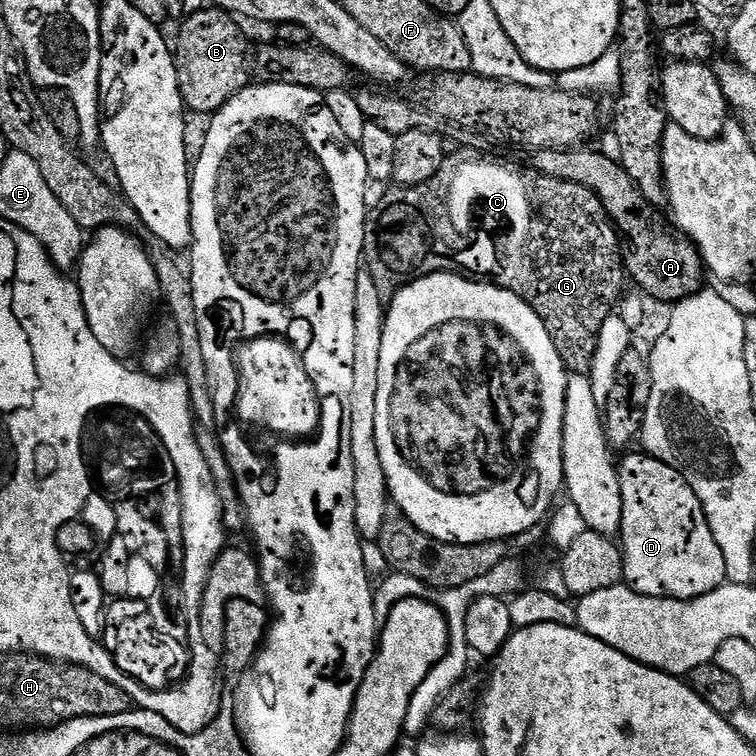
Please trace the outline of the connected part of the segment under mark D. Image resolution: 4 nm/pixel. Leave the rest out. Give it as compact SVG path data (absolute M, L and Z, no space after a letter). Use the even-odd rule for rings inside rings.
M647 454L628 456L618 464L622 486L622 526L618 544L624 557L624 580L644 596L665 596L671 600L693 600L719 588L726 580L726 562L708 525L704 508L694 490L678 470Z

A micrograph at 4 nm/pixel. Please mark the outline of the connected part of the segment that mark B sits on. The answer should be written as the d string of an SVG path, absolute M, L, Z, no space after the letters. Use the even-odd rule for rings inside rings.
M211 6L192 14L179 25L180 37L176 44L174 40L180 93L185 109L215 114L231 96L237 96L243 88L249 87L244 63L247 60L249 63L250 48L248 52L248 40L236 25L239 24L237 17Z

